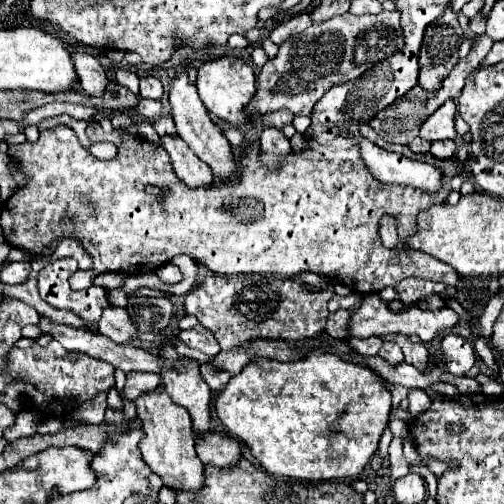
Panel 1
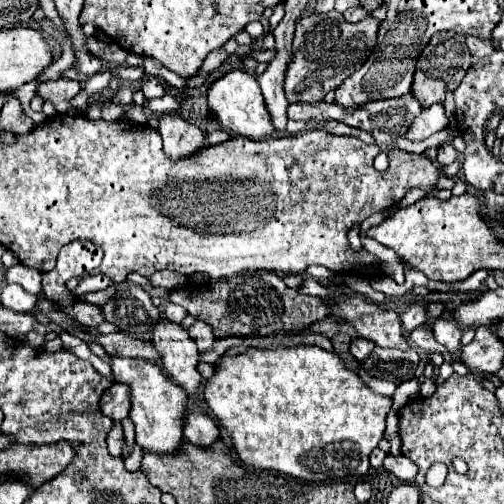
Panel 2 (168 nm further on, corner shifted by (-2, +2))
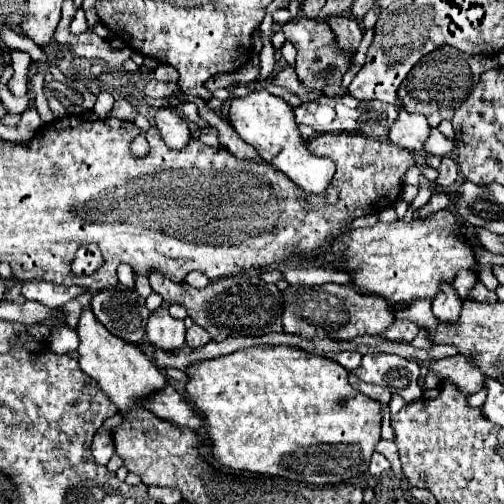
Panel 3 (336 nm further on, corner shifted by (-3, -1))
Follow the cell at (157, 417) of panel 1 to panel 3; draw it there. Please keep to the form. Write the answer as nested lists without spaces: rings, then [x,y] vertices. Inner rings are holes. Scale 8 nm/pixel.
[[[85,305],[81,311],[77,323],[77,335],[79,335],[79,347],[77,347],[79,367],[101,385],[101,389],[107,393],[107,397],[111,397],[111,401],[115,401],[119,409],[129,409],[137,405],[141,397],[149,397],[153,391],[167,385],[163,373],[151,363],[151,359],[145,353],[141,353],[139,347],[111,335],[95,319],[91,305]]]

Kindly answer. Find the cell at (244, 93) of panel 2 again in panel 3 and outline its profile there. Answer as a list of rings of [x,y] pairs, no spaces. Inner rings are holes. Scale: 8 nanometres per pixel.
[[[261,89],[249,93],[247,97],[233,99],[229,109],[229,123],[245,143],[255,147],[255,151],[265,163],[275,165],[275,159],[279,157],[279,171],[285,173],[295,185],[299,185],[307,193],[317,195],[329,187],[335,175],[335,163],[331,159],[321,159],[307,149],[307,141],[297,129],[291,105],[287,105],[281,97],[275,97],[269,91]]]

